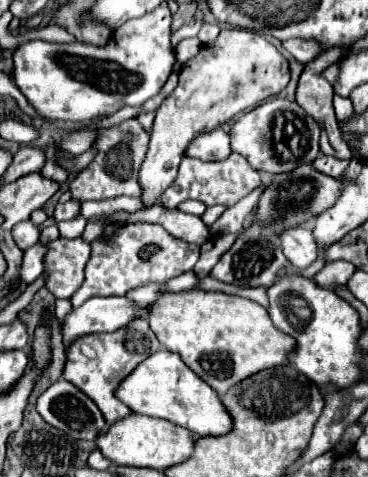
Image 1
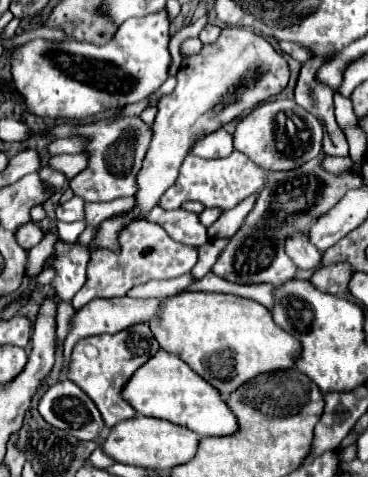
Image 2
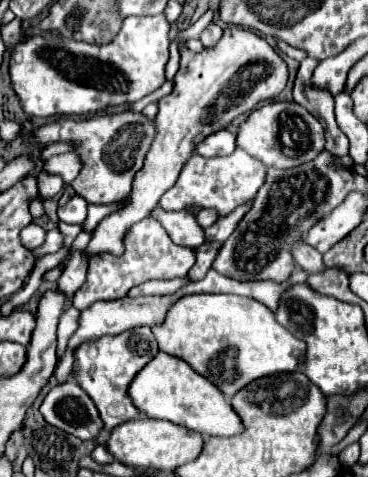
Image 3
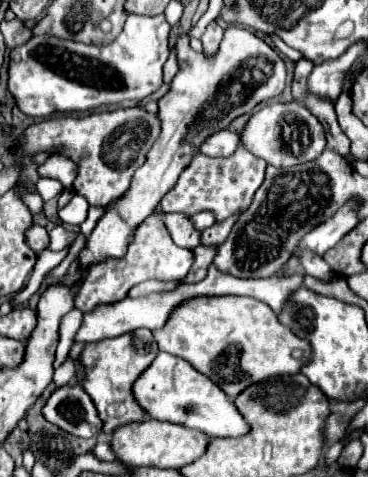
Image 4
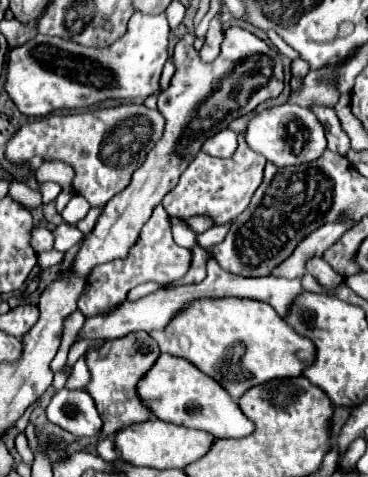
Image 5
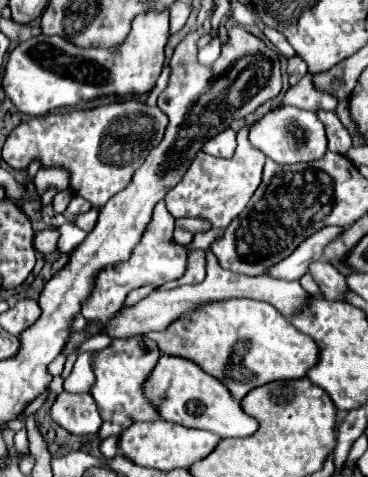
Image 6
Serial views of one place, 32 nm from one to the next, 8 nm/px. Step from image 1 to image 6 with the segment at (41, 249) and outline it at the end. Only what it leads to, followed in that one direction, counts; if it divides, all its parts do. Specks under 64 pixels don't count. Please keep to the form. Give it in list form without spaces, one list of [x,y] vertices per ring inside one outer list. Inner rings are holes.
[[[66,222],[64,226],[58,228],[58,232],[60,232],[60,240],[58,240],[60,252],[70,252],[76,244],[80,244],[88,236],[88,232],[80,230],[74,222]]]

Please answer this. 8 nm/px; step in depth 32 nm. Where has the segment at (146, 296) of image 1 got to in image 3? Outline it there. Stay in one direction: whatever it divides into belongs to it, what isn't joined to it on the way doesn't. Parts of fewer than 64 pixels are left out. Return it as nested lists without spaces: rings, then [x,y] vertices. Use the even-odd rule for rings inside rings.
[[[174,278],[174,280],[150,280],[150,282],[144,282],[136,288],[132,288],[128,292],[128,296],[136,298],[136,296],[150,296],[150,294],[158,294],[158,296],[164,296],[164,294],[174,294],[176,290],[180,290],[180,286],[188,284],[188,278]]]

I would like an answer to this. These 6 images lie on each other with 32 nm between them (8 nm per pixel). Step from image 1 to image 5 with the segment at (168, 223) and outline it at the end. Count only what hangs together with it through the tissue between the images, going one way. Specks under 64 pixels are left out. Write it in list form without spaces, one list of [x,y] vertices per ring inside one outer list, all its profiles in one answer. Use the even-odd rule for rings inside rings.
[[[172,218],[172,234],[174,234],[174,242],[178,246],[184,246],[188,250],[196,246],[196,234],[190,232],[190,228],[180,222],[180,218]]]

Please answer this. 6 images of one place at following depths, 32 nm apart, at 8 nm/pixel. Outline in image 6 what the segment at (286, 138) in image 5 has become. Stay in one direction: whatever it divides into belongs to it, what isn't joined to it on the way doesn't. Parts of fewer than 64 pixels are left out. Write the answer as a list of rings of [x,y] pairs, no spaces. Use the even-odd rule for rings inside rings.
[[[282,106],[268,114],[264,114],[250,130],[250,142],[254,148],[262,150],[268,158],[278,164],[296,164],[296,162],[312,162],[324,156],[328,140],[324,132],[324,124],[314,112],[300,110],[294,106]]]

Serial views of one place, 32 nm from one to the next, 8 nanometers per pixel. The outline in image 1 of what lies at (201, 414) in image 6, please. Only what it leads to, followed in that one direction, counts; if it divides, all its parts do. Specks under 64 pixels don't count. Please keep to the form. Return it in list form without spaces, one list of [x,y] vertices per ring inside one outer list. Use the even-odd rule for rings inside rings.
[[[158,350],[146,358],[116,390],[116,396],[136,414],[170,420],[172,424],[184,426],[198,436],[224,436],[232,430],[232,416],[226,412],[220,396],[196,376],[180,356]]]

